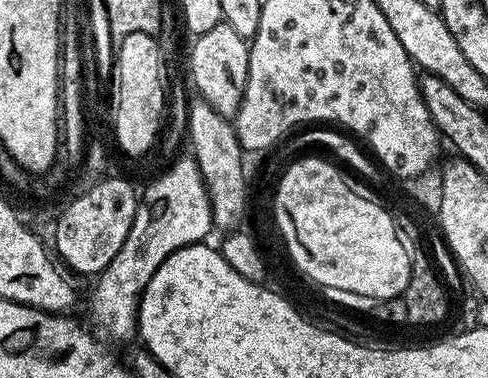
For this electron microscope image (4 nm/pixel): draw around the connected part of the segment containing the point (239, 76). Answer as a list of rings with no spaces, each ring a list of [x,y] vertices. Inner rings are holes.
[[[224,22],[211,26],[207,34],[196,37],[192,43],[193,49],[189,52],[189,72],[193,75],[194,86],[197,87],[196,95],[219,114],[236,117],[247,86],[249,44]]]

